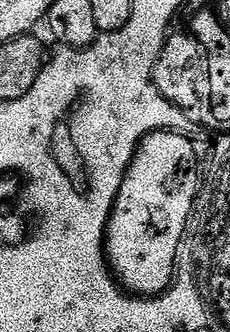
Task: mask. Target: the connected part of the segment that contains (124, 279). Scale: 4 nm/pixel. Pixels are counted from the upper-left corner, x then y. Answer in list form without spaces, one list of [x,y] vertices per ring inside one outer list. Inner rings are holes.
[[[162,130],[146,136],[137,148],[132,164],[121,183],[106,232],[106,259],[114,277],[132,295],[142,298],[161,295],[174,283],[179,260],[178,248],[186,230],[187,218],[193,209],[189,202],[195,202],[191,198],[194,196],[195,181],[190,139],[181,132],[173,138],[173,130]]]

